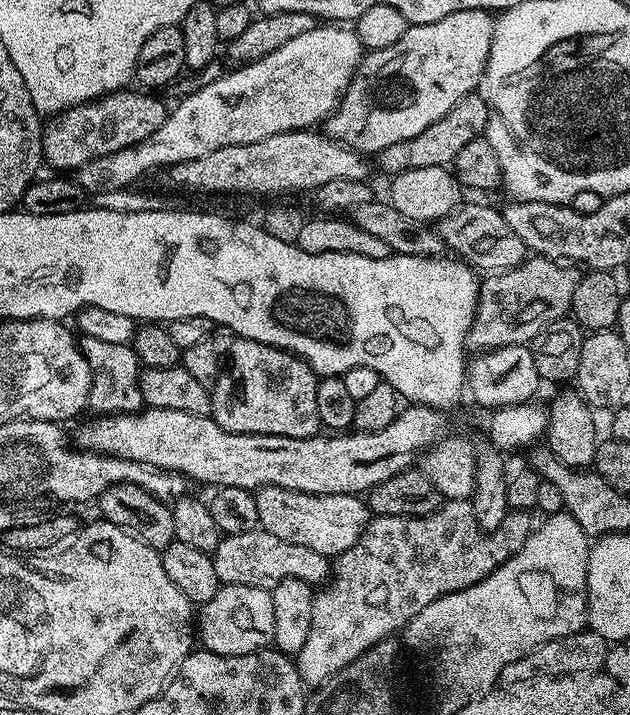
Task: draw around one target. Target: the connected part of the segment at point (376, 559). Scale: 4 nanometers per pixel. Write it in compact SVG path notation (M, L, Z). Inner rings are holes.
M444 500L438 510L434 510L425 516L372 516L368 525L364 528L364 533L358 538L358 542L354 542L354 546L350 546L340 556L335 557L334 571L331 573L330 579L313 595L310 634L306 634L306 642L303 643L302 650L297 652L294 657L295 666L300 672L300 677L304 679L305 685L315 686L324 683L325 680L330 680L333 674L346 666L350 666L350 662L358 659L367 648L373 648L379 640L389 639L407 628L408 623L415 616L422 614L422 610L426 610L426 606L430 606L430 602L434 602L446 594L454 594L458 590L466 590L466 586L474 586L478 582L482 582L482 578L486 578L499 564L503 564L505 560L510 559L513 552L523 544L530 531L528 518L524 514L510 514L500 526L487 533L478 526L478 522L474 518L474 510L468 500Z

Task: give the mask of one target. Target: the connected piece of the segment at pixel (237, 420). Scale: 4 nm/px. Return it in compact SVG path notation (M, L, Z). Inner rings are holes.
M236 338L233 341L233 344L226 348L226 363L216 380L216 385L210 389L212 398L210 415L218 422L218 426L231 432L245 432L259 436L306 438L317 435L322 428L318 418L318 398L316 397L318 373L309 366L307 360L257 340Z

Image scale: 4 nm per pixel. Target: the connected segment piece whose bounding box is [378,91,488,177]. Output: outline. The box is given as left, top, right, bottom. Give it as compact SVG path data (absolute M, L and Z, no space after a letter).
M474 91L466 98L462 98L450 109L434 126L426 126L422 134L414 134L414 138L406 138L402 142L394 142L394 146L386 146L386 150L378 153L380 168L388 172L389 177L397 176L406 170L418 170L421 166L448 166L452 159L474 138L484 136L488 127L488 107L483 95Z

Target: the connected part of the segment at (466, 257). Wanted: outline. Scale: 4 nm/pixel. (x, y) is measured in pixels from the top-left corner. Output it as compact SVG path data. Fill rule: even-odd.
M461 203L453 212L435 221L434 229L449 253L455 254L473 269L481 273L484 271L484 274L509 272L526 258L522 238L518 238L518 234L510 230L499 207L496 209L488 204Z

